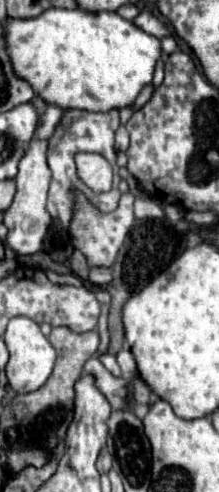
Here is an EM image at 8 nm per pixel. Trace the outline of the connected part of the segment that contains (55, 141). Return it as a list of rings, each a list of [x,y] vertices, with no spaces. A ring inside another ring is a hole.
[[[68,109],[62,117],[60,127],[56,129],[56,133],[50,139],[48,145],[48,165],[52,169],[52,185],[50,185],[50,193],[48,193],[48,213],[54,219],[54,231],[58,237],[64,237],[68,223],[70,223],[70,213],[72,213],[72,187],[80,189],[100,211],[114,211],[118,205],[118,197],[120,191],[118,187],[112,187],[108,193],[100,193],[96,195],[94,191],[90,191],[78,177],[76,177],[76,153],[98,153],[102,157],[106,157],[110,161],[110,165],[114,167],[114,185],[118,185],[120,177],[118,177],[118,165],[116,165],[116,149],[114,149],[114,133],[120,127],[120,117],[118,117],[118,109],[106,111],[106,113],[92,113],[92,111],[80,111],[80,109]]]

